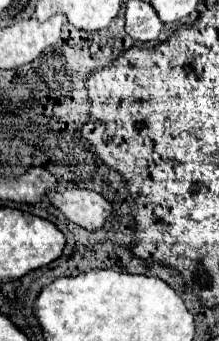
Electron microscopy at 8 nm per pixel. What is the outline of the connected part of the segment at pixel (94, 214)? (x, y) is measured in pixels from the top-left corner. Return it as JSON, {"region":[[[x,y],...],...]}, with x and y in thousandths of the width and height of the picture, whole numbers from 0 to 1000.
{"region":[[[306,551],[279,563],[242,557],[224,569],[224,592],[324,651],[397,674],[470,669],[516,622],[516,604],[461,569],[388,551]]]}

